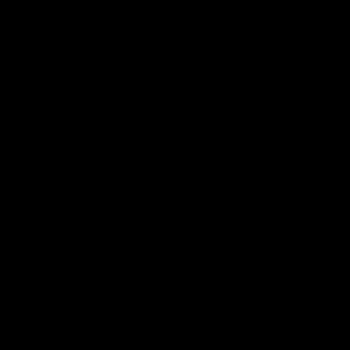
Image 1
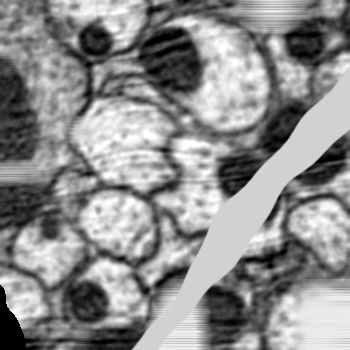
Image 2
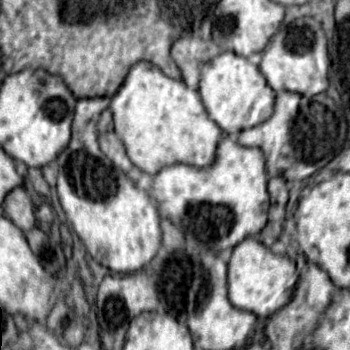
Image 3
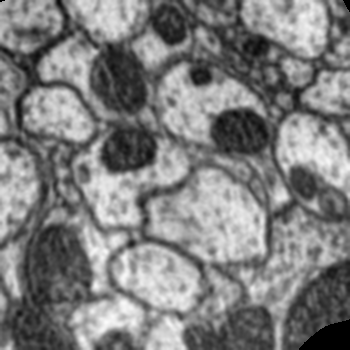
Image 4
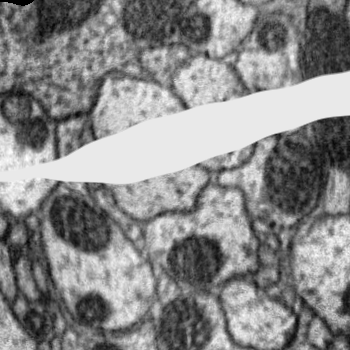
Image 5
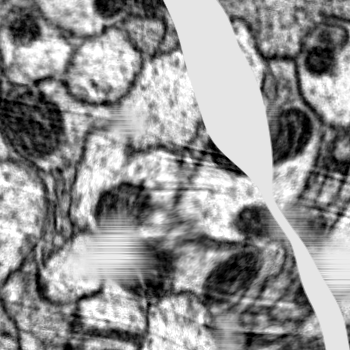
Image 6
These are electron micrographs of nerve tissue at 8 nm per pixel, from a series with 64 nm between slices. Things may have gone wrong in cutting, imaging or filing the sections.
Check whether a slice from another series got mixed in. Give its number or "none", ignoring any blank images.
none

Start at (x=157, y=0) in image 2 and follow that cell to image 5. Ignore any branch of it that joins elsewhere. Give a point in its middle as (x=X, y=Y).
(x=17, y=235)

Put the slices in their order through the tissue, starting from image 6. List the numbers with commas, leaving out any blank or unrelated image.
6, 5, 4, 3, 2

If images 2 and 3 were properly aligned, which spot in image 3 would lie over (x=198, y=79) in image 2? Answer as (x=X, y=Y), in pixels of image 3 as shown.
(x=113, y=199)

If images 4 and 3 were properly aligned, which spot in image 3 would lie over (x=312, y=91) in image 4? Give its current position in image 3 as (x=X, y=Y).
(x=7, y=181)

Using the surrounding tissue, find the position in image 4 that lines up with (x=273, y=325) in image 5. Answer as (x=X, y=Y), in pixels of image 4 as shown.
(x=38, y=111)

